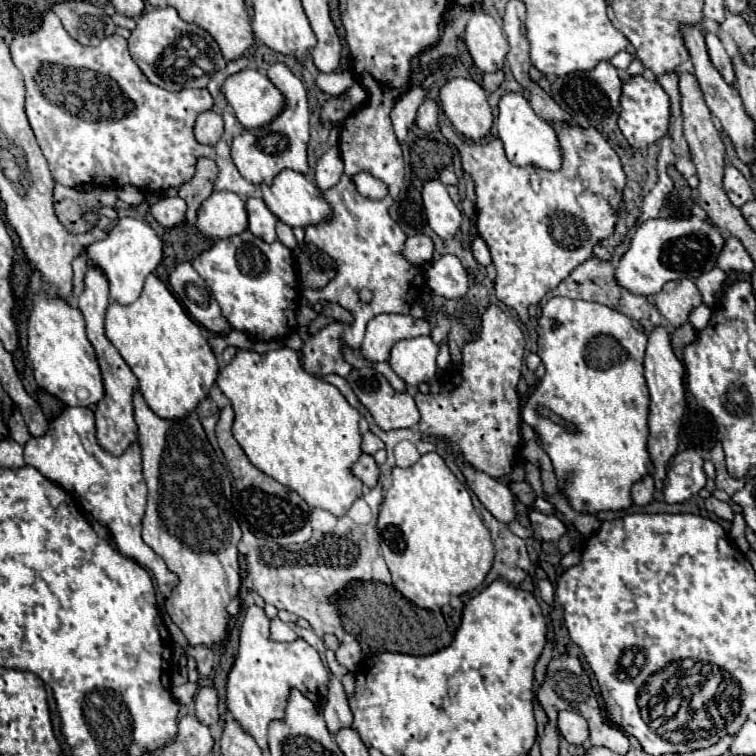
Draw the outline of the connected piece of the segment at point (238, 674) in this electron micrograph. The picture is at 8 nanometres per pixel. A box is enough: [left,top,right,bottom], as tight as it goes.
[227,604,329,750]

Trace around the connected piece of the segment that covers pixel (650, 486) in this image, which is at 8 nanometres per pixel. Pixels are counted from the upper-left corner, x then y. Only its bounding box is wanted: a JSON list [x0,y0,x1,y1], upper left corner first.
[631,474,655,506]

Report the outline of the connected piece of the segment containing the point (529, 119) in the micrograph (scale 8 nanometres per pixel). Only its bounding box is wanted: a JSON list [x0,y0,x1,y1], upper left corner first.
[497,92,563,170]

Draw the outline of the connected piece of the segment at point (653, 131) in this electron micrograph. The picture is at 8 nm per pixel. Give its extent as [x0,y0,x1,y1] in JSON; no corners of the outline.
[619,76,671,148]

